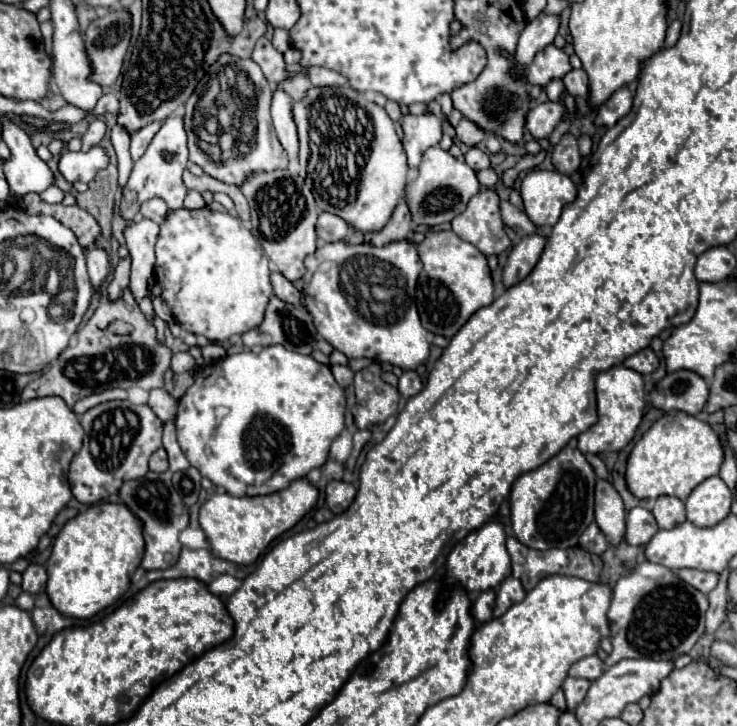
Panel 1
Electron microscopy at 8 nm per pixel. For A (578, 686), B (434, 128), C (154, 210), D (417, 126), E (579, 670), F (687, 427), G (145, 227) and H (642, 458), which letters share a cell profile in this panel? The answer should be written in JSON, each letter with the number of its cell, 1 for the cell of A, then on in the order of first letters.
{"A":1,"B":2,"C":3,"D":2,"E":4,"F":5,"G":6,"H":5}

